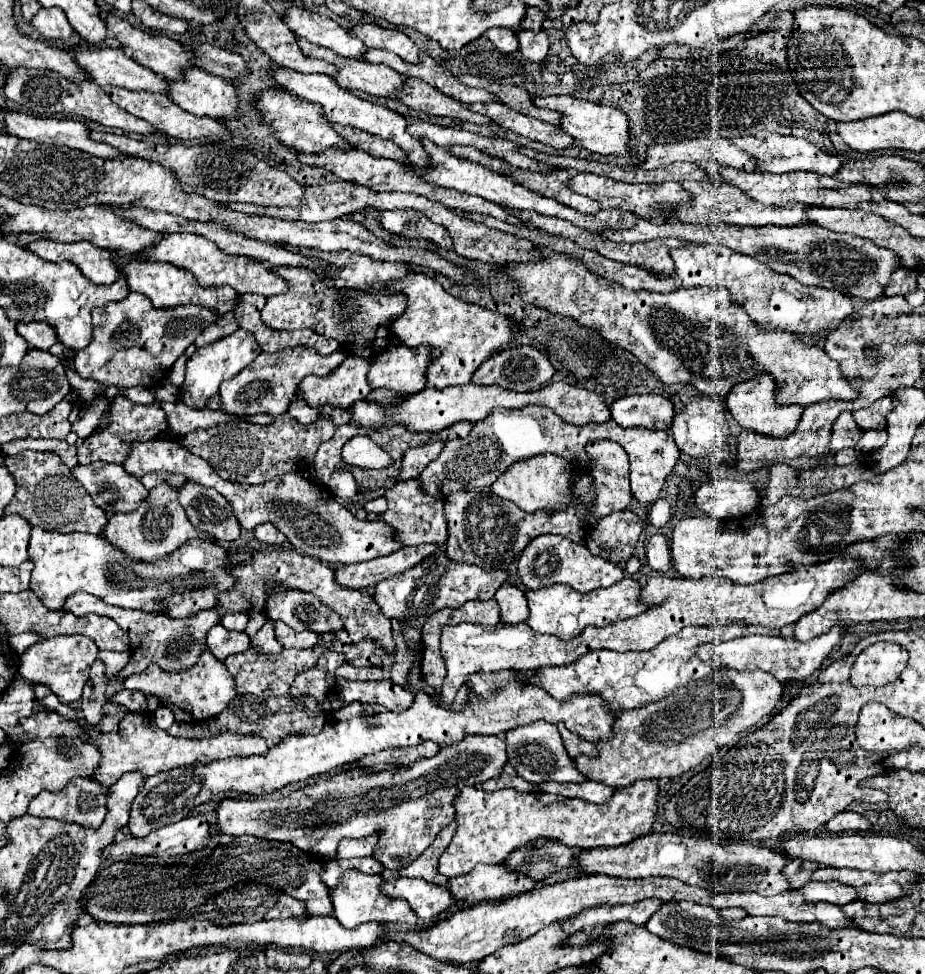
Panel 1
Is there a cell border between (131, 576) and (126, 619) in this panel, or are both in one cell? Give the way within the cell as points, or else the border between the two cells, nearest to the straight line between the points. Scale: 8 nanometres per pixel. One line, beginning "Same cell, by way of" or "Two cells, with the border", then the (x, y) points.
Two cells, with the border (74, 595), (79, 591), (84, 591), (101, 598), (106, 604), (111, 604), (112, 606), (138, 609), (151, 613), (165, 613), (169, 617), (181, 619)

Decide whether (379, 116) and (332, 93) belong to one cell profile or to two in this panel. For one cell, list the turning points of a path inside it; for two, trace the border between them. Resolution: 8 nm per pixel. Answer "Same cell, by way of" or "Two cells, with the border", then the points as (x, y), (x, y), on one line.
Same cell, by way of (380, 114)

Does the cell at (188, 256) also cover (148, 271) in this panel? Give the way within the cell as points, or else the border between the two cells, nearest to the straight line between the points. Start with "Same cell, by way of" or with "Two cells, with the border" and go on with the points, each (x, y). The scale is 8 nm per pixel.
Two cells, with the border (137, 256), (142, 260), (171, 262), (180, 268), (185, 268), (187, 271), (192, 272), (196, 280), (198, 280), (198, 284), (205, 287), (215, 286)

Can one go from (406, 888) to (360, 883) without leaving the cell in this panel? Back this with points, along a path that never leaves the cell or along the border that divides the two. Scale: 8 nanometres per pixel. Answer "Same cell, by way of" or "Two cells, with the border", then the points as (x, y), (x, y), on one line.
Two cells, with the border (385, 881), (385, 884), (381, 887), (382, 892), (392, 898), (403, 898), (407, 901), (409, 907), (418, 915), (421, 922)

